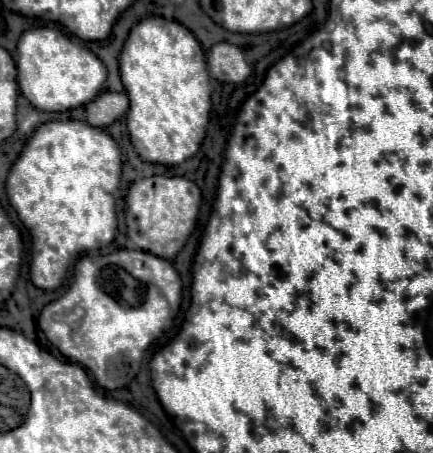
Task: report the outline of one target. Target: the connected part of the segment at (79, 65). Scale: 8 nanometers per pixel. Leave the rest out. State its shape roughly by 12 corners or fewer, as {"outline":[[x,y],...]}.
{"outline":[[53,27],[17,43],[21,95],[41,111],[95,99],[107,69]]}

